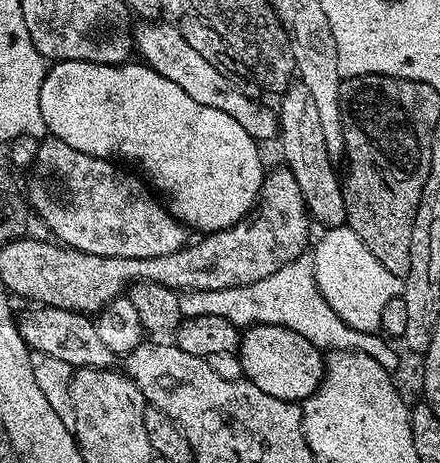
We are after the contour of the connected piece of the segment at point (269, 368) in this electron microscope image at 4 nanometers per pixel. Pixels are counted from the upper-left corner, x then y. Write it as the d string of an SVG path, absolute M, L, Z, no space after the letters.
M252 325L244 328L239 339L237 356L243 368L243 377L252 381L257 387L261 387L261 391L265 391L265 395L273 395L273 399L302 403L312 397L317 391L317 387L323 382L324 350L309 343L309 339L305 339L305 335L297 335L297 331L289 331L289 327Z

